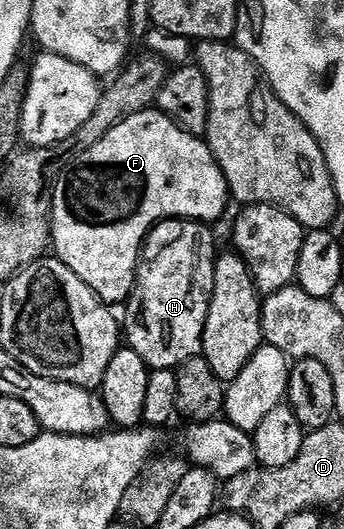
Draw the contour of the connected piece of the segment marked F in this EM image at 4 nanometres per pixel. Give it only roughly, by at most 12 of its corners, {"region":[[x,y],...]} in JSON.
{"region":[[137,112],[53,181],[52,248],[125,305],[151,228],[215,222],[207,141]]}

